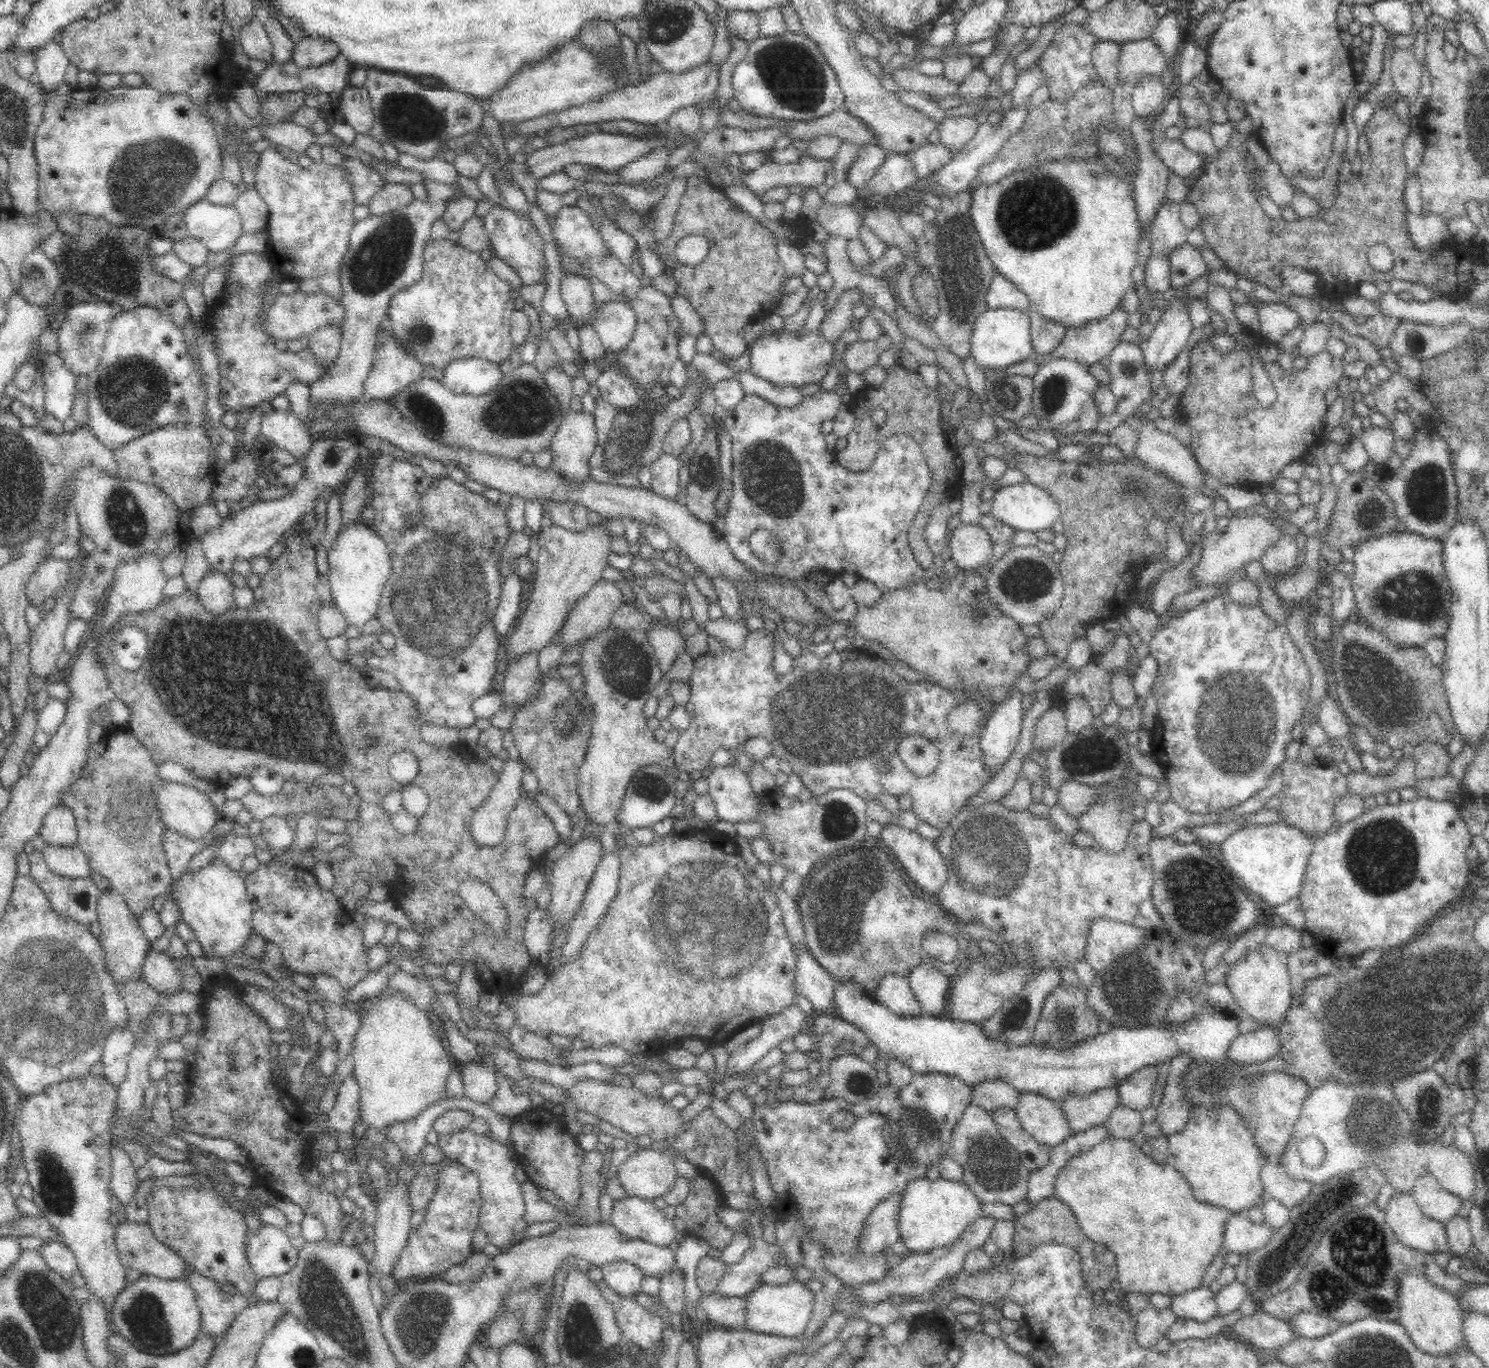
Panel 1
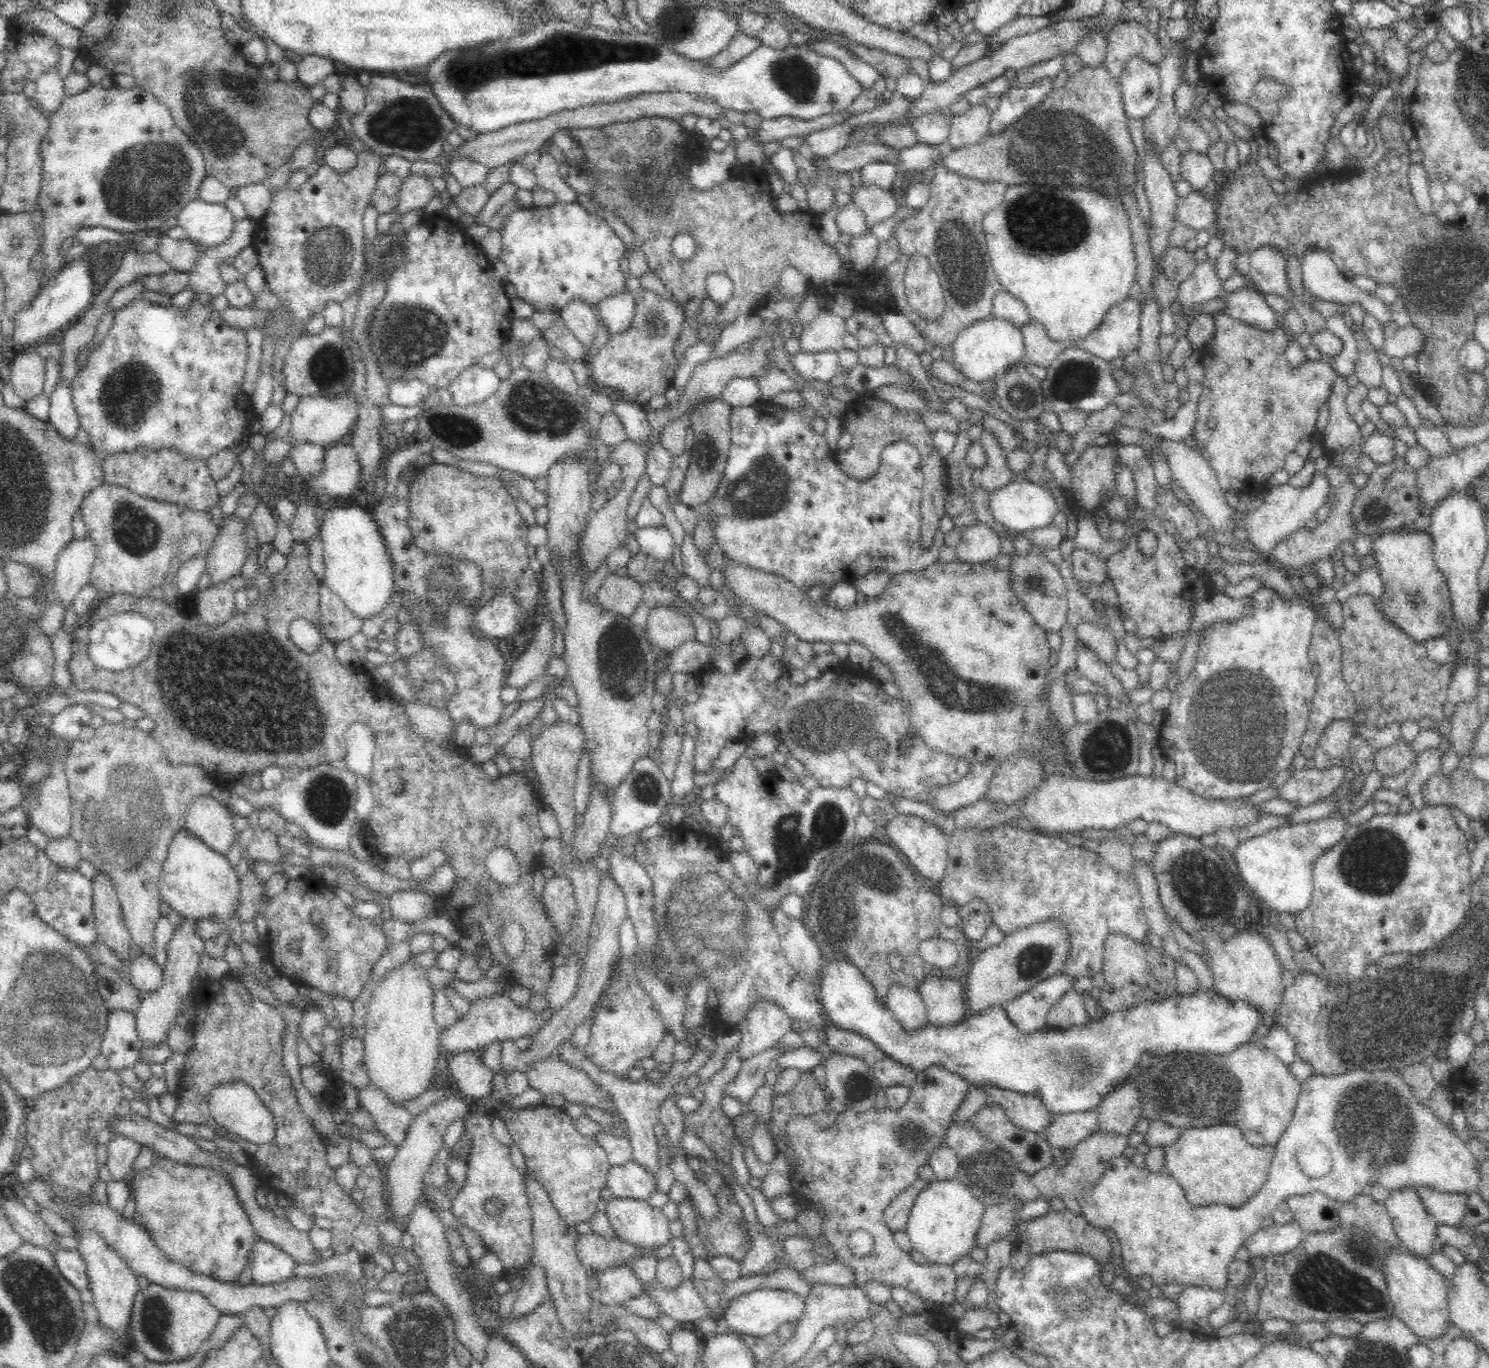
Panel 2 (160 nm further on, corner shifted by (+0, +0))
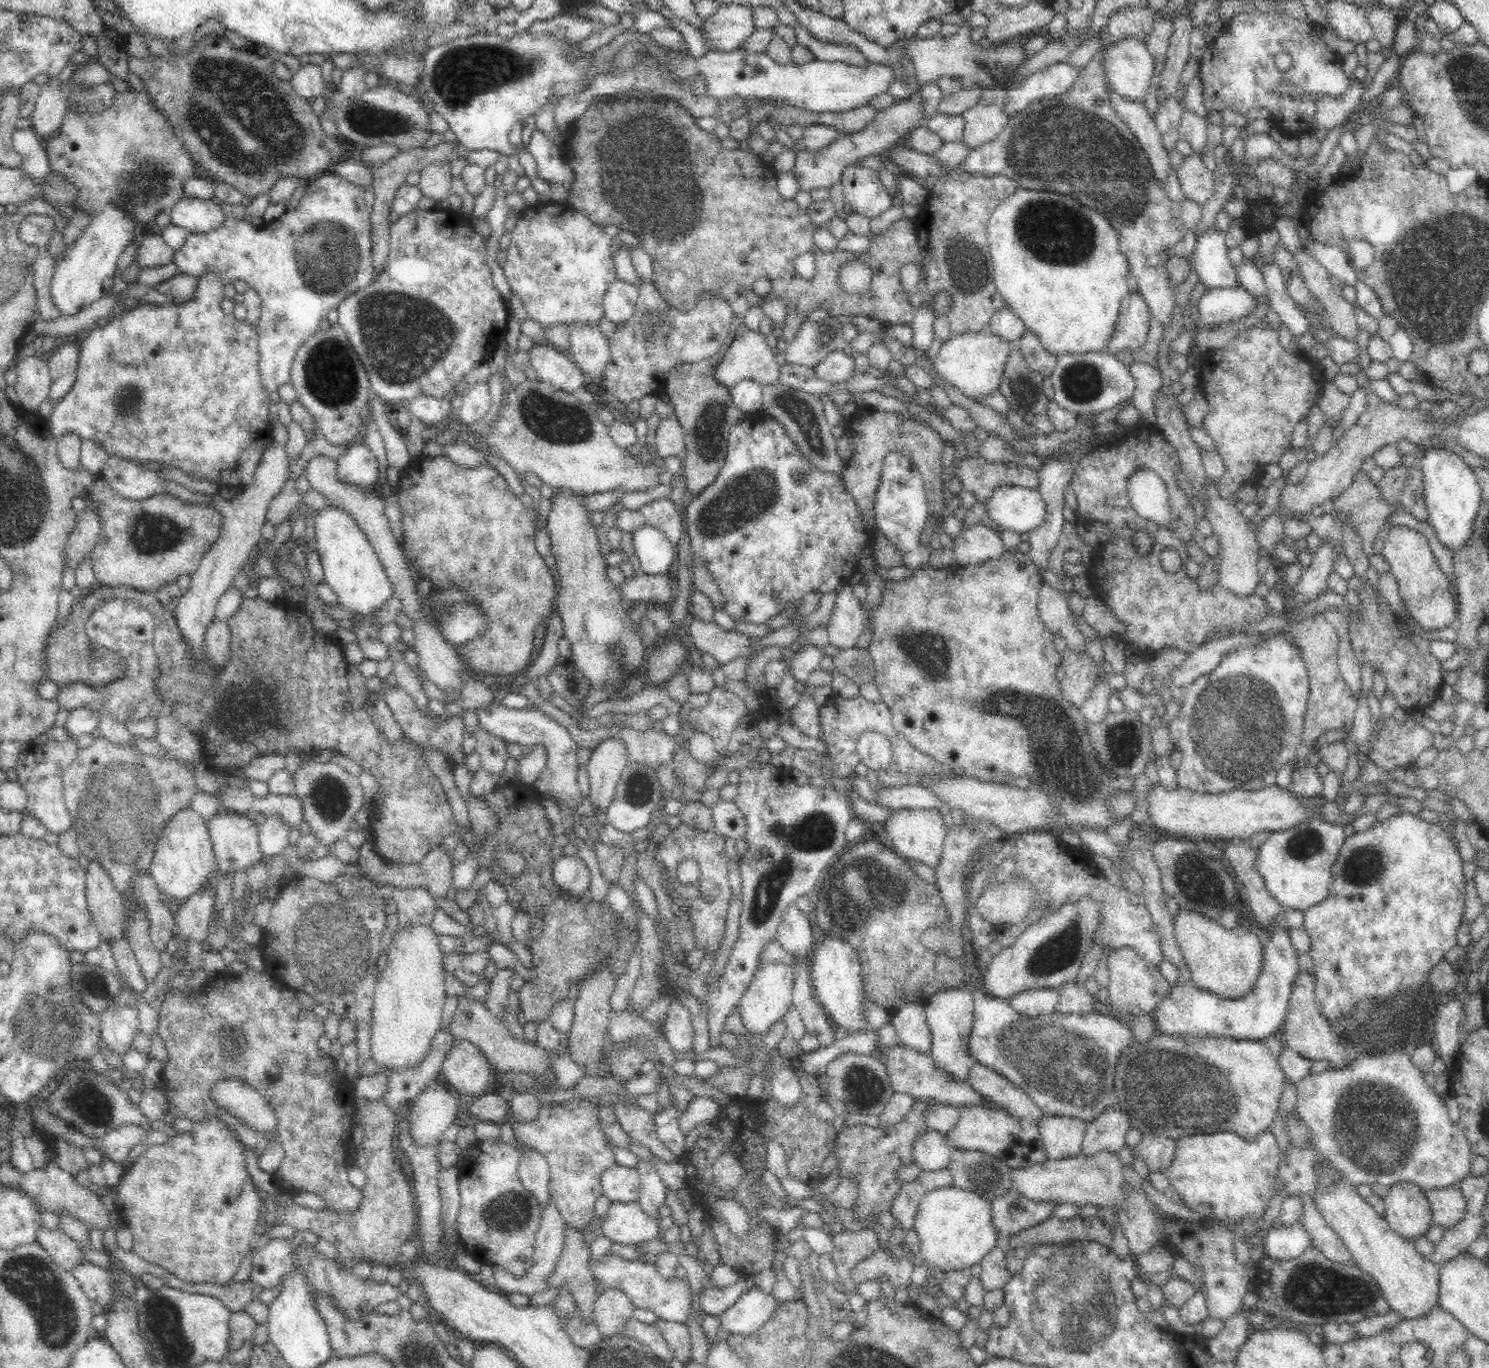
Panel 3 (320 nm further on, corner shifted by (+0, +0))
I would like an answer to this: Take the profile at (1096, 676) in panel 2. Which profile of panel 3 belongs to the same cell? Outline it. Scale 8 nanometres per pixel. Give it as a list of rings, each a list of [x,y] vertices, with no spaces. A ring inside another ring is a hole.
[[[1043,580],[1039,590],[1038,612],[1042,622],[1054,636],[1063,636],[1072,650],[1085,650],[1085,638],[1072,621],[1069,602],[1064,594],[1060,594]]]

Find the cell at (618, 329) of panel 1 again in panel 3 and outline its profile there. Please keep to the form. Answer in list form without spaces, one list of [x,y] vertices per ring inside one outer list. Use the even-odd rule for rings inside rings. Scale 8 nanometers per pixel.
[[[616,276],[608,284],[603,296],[603,310],[612,323],[624,323],[634,313],[639,297],[638,283],[630,283]]]

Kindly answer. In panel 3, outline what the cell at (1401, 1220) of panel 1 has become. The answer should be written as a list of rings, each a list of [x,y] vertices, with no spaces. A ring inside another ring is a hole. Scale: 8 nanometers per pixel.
[[[1406,1180],[1394,1182],[1383,1196],[1384,1217],[1404,1238],[1420,1238],[1433,1223],[1426,1193],[1418,1184]]]

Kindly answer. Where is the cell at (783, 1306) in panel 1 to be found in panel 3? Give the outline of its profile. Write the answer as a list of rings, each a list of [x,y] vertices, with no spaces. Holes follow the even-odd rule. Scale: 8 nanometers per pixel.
[[[759,1289],[746,1290],[740,1299],[718,1318],[724,1332],[748,1338],[759,1332],[773,1316],[779,1303]]]

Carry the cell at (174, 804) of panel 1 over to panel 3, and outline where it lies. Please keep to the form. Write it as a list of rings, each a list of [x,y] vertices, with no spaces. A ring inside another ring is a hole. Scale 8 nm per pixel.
[[[219,811],[208,822],[208,831],[212,837],[212,850],[217,858],[217,870],[220,876],[246,871],[260,862],[270,862],[260,849],[260,826],[244,814]]]

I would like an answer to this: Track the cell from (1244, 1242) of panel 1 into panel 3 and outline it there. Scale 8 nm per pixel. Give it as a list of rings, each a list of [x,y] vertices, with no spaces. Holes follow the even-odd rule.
[[[1299,1220],[1278,1228],[1270,1227],[1263,1243],[1265,1256],[1286,1262],[1297,1259],[1314,1247],[1310,1233]]]

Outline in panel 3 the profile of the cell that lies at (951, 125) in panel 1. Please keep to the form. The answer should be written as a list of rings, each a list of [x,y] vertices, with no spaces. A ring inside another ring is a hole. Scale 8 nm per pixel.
[[[978,103],[963,112],[963,116],[966,120],[966,129],[961,141],[966,146],[976,148],[998,136],[1008,126],[1013,114],[994,104]]]

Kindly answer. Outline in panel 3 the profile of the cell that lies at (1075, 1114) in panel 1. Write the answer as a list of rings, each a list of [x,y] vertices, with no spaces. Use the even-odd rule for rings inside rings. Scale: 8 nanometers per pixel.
[[[1045,1116],[1041,1119],[1039,1133],[1045,1148],[1046,1159],[1066,1160],[1080,1155],[1087,1124],[1067,1116]]]

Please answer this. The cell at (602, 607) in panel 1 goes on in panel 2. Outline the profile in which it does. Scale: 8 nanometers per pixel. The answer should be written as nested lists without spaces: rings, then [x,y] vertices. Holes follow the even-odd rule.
[[[614,572],[608,575],[597,590],[598,601],[606,610],[630,618],[644,603],[644,582]]]

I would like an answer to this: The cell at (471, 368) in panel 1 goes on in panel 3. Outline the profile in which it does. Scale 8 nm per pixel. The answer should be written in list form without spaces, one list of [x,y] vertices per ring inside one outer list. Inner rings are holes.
[[[488,381],[476,384],[471,390],[458,400],[456,416],[465,425],[477,423],[490,414],[493,397],[490,394]]]

